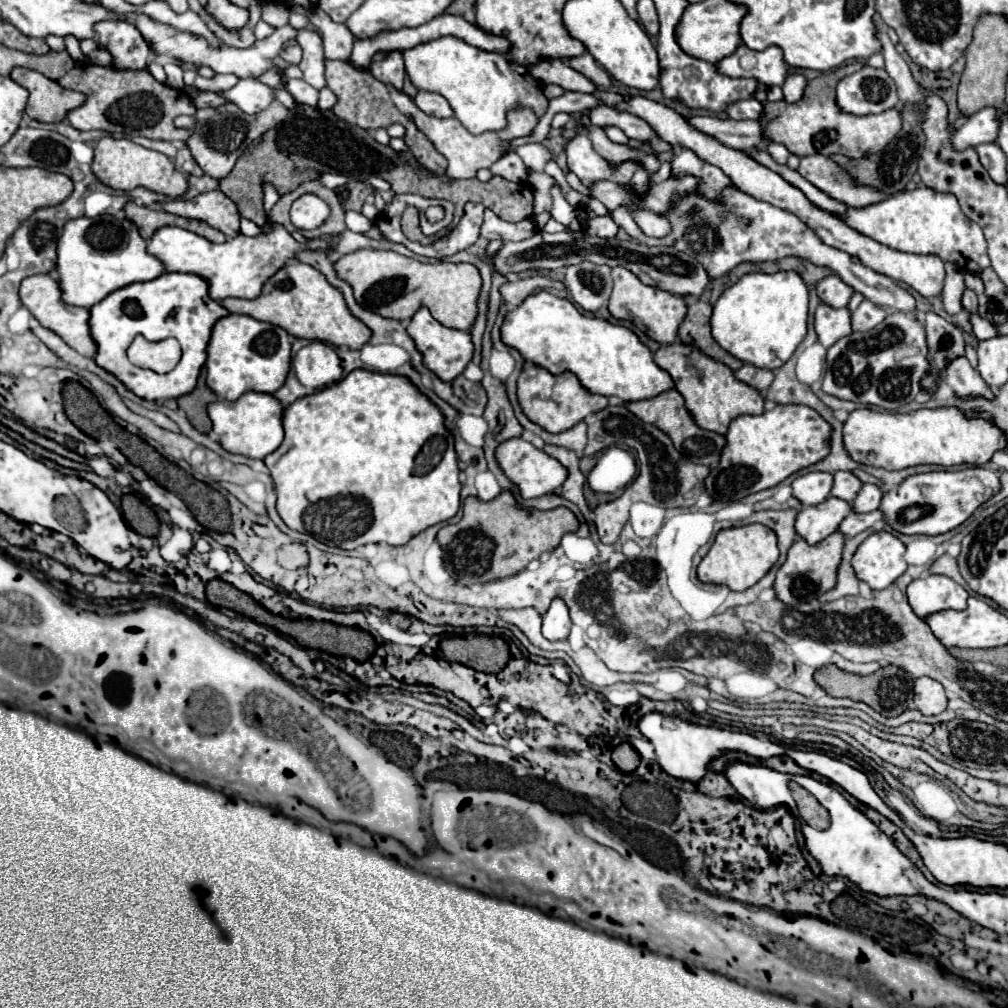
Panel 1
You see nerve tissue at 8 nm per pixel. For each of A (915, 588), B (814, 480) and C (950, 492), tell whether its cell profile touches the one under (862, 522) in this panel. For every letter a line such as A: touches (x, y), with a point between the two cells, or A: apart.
A: apart
B: apart
C: touches (883, 515)

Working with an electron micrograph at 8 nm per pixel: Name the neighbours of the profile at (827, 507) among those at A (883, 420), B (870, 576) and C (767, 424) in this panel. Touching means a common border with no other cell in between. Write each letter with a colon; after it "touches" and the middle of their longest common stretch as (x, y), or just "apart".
A: apart
B: apart
C: apart

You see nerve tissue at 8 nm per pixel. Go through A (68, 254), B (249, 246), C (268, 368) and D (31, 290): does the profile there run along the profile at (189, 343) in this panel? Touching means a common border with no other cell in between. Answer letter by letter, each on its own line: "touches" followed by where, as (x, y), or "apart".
A: touches (125, 286)
B: touches (197, 276)
C: touches (209, 337)
D: touches (91, 334)

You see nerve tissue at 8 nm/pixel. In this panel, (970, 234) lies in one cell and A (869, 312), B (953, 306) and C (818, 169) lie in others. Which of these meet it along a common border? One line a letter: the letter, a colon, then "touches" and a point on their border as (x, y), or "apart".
A: apart
B: touches (955, 265)
C: touches (868, 204)

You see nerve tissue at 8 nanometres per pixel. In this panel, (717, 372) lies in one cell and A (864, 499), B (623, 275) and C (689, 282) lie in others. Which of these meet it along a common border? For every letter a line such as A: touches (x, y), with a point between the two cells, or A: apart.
A: apart
B: touches (669, 344)
C: apart

